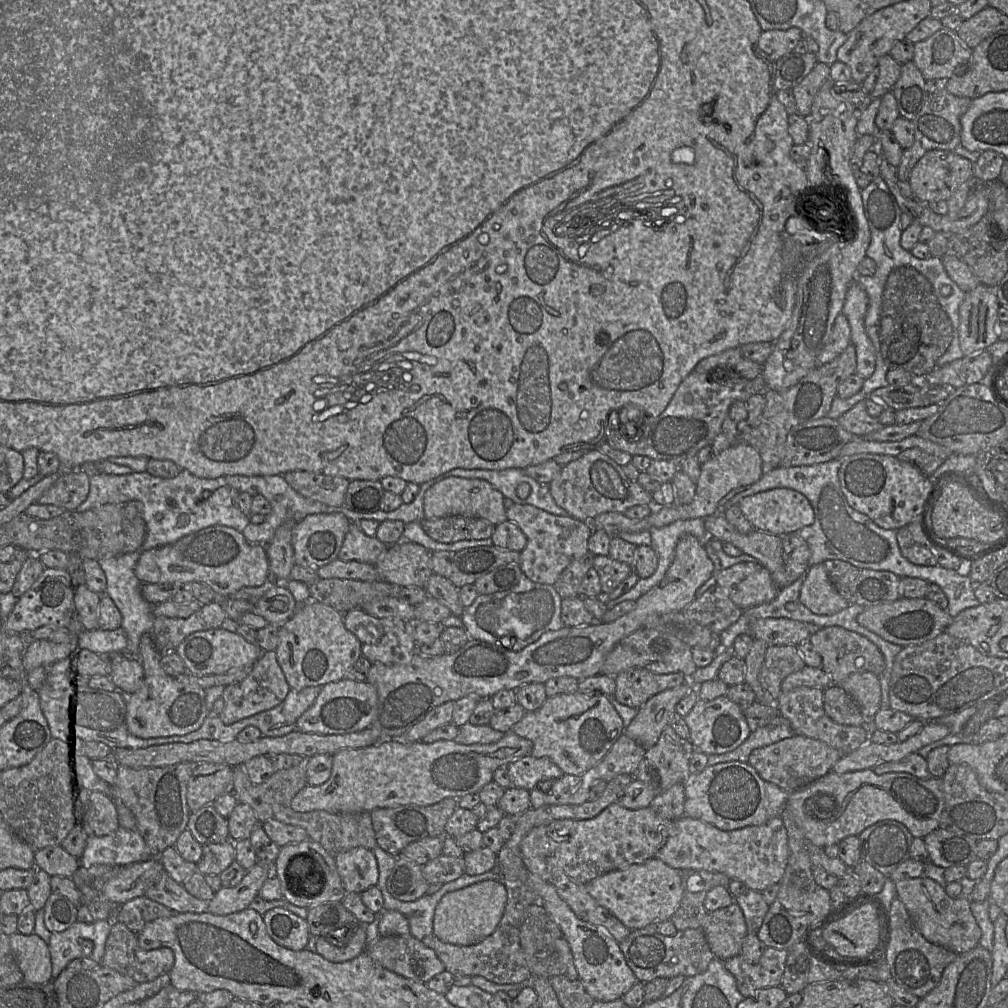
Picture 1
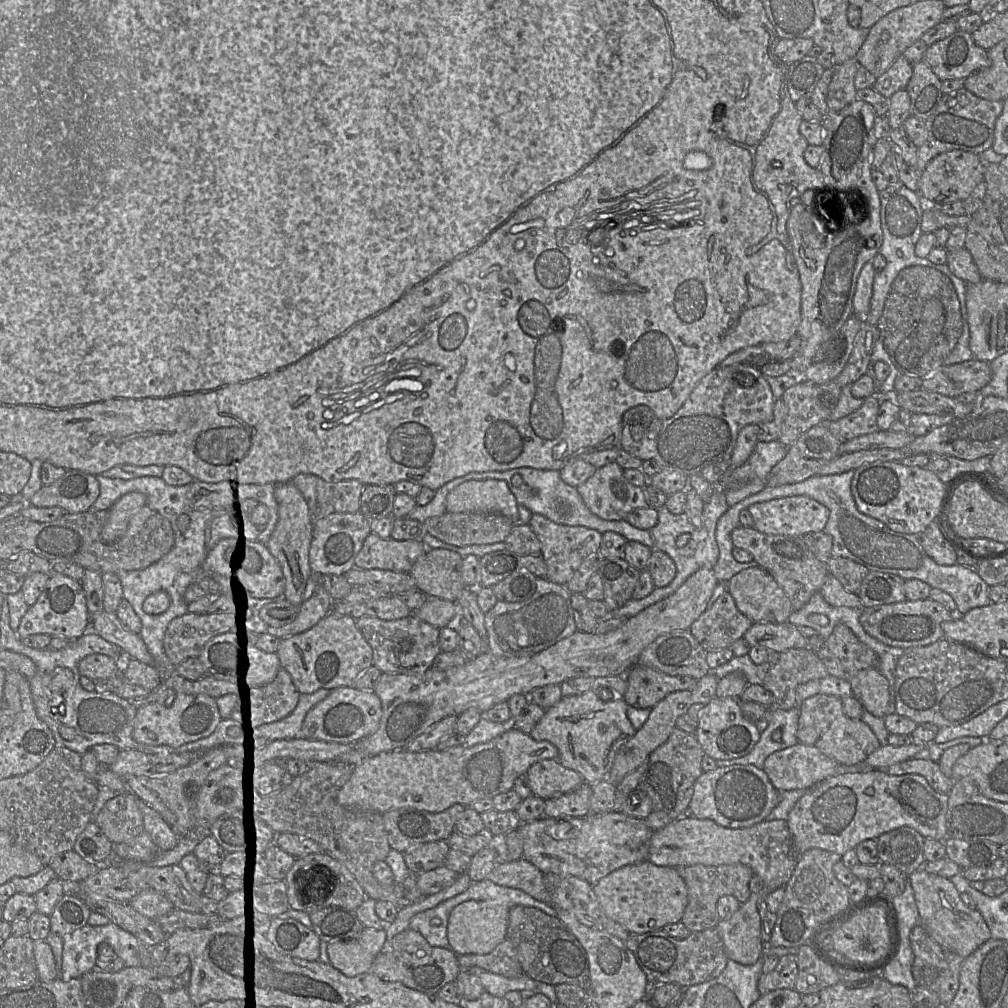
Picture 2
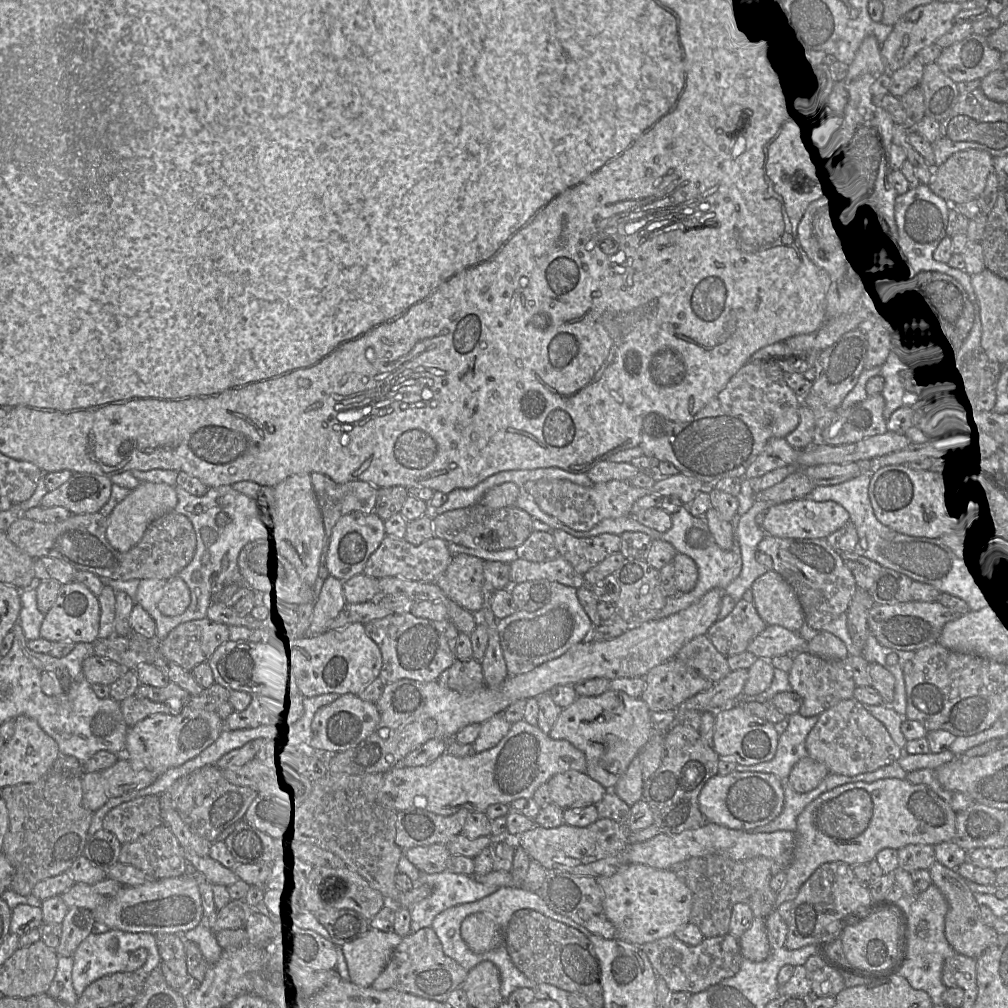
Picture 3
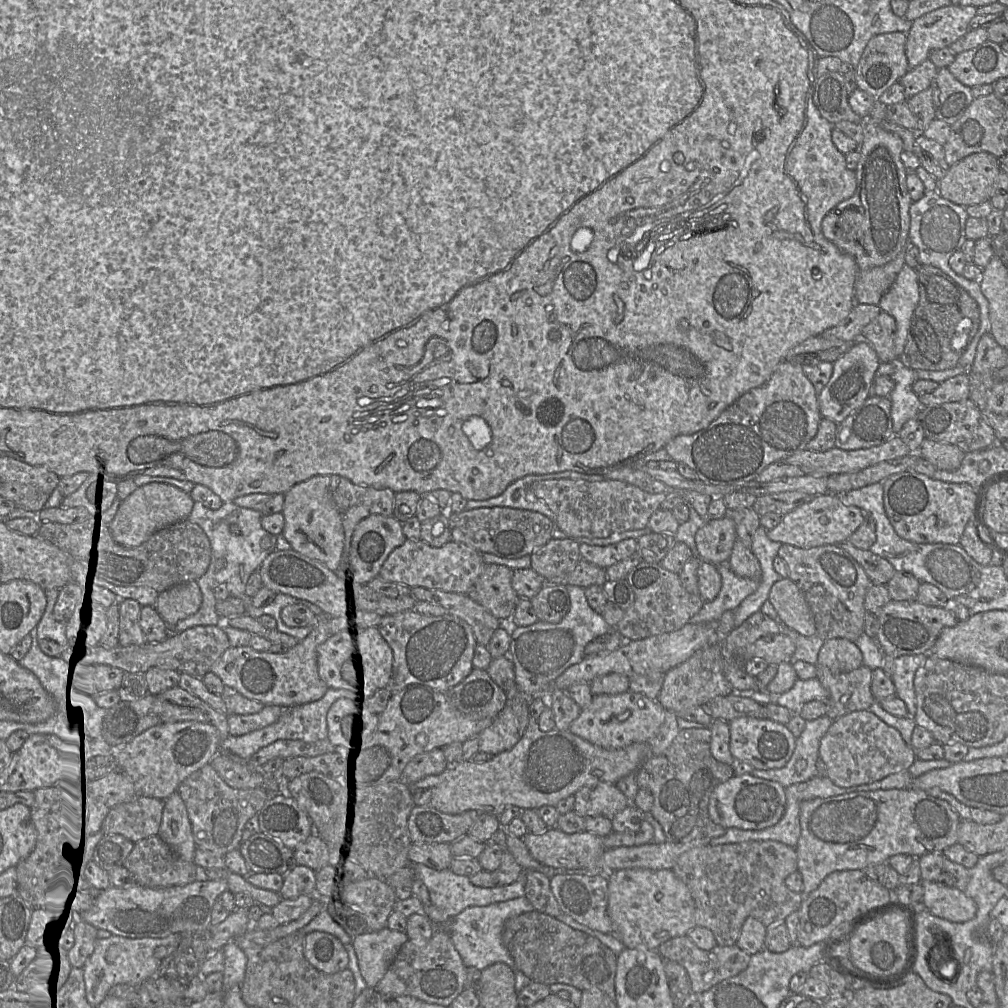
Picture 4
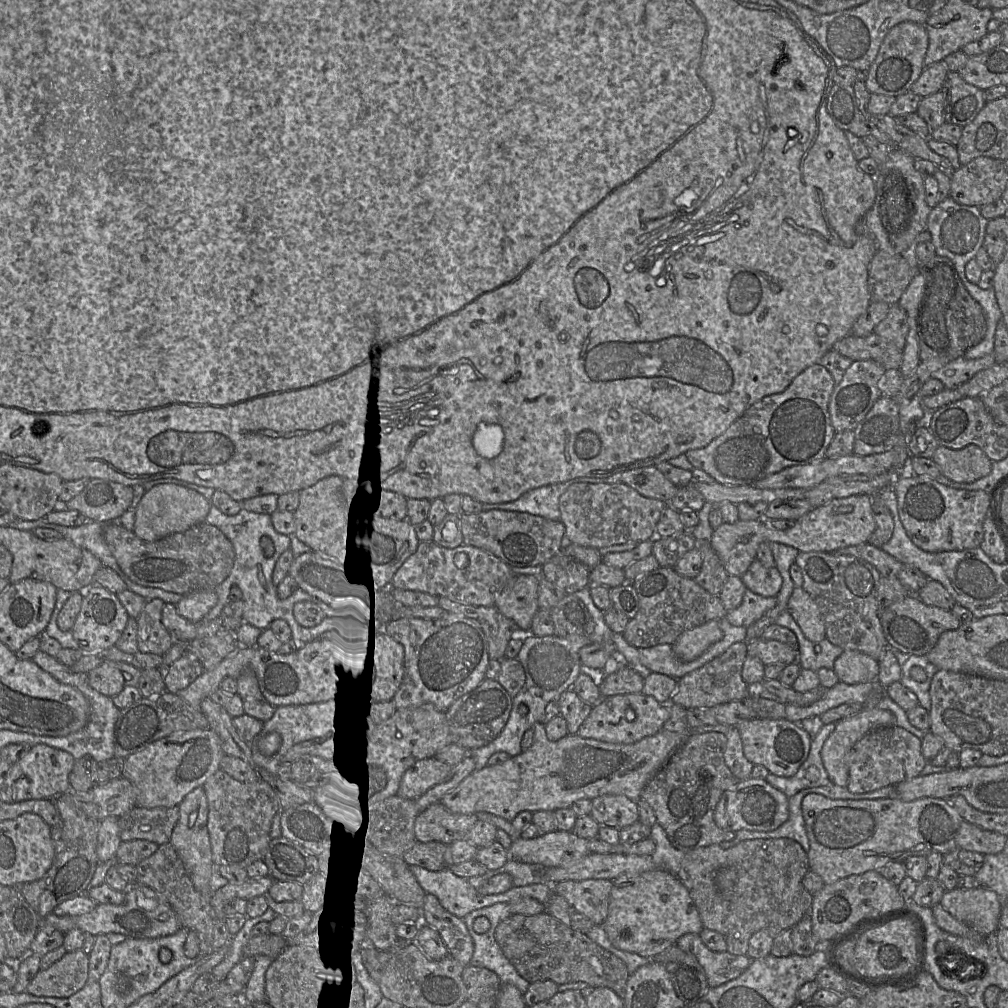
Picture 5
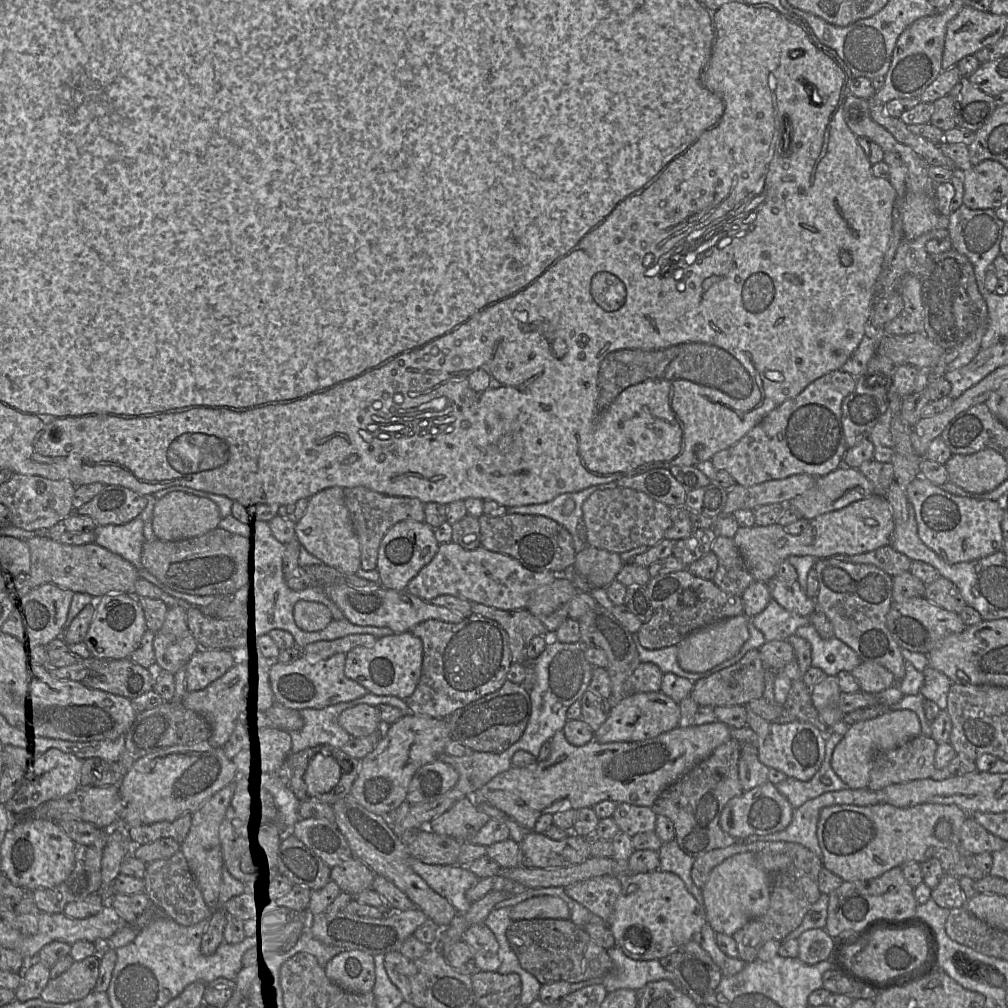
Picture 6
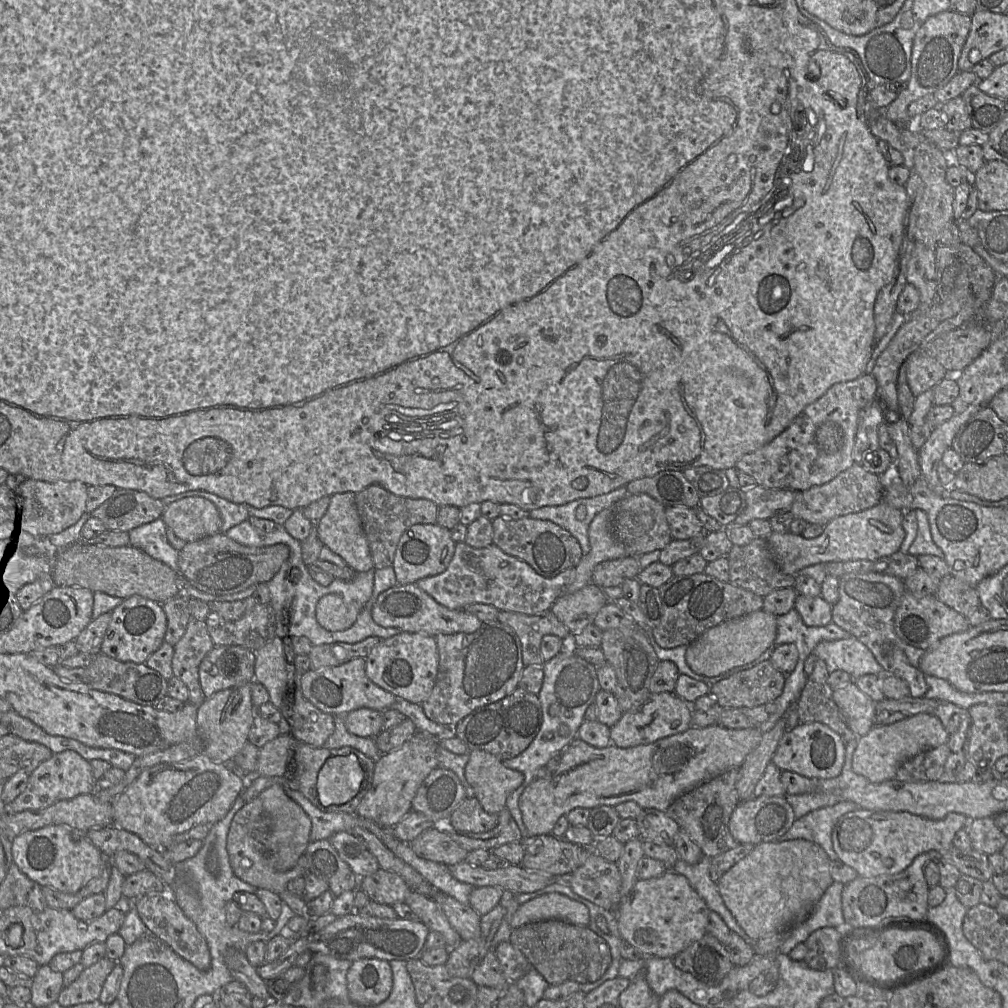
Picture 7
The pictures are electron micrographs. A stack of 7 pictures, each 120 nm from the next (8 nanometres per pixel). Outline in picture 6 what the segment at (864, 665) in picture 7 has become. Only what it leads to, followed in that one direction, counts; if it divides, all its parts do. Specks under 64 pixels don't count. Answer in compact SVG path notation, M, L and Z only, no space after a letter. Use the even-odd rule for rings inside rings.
M811 625L799 627L796 636L809 643L812 667L821 669L828 676L837 676L842 671L851 672L862 662L847 644L834 636L821 638Z

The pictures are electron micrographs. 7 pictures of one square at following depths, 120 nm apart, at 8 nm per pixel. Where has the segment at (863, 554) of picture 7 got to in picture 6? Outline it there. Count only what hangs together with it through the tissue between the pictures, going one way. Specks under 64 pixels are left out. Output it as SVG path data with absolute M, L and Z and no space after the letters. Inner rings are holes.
M872 495L848 506L809 520L808 528L799 535L787 533L781 525L740 527L732 538L747 570L756 582L775 578L776 568L790 556L829 558L835 554L862 554L887 546L895 530L892 508L883 496Z

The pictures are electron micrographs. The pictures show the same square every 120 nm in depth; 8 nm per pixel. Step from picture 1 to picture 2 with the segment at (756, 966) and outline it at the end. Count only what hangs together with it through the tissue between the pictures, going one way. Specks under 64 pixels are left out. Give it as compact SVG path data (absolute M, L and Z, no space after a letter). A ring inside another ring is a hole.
M785 955L779 959L773 971L762 973L758 981L758 991L762 996L778 989L794 989L797 974L796 956Z

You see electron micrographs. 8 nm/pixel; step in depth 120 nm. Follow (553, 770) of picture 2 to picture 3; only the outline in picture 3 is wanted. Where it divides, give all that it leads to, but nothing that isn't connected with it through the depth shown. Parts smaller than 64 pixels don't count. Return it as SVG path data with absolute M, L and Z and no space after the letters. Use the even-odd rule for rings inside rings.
M569 770L556 774L546 783L551 803L567 808L582 808L598 803L607 789L587 774Z

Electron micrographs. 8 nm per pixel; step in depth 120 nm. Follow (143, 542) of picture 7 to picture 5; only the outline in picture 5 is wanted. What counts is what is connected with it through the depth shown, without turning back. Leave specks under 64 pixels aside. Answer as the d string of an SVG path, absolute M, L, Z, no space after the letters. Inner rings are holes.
M87 521L77 527L68 527L47 522L47 528L58 531L64 539L91 552L103 566L111 568L116 574L124 574L105 542L105 524L107 523Z

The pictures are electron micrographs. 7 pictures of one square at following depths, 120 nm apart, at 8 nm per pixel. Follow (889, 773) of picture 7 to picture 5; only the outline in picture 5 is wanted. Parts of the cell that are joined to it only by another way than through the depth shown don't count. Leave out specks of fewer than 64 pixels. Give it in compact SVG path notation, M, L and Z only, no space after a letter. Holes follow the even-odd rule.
M865 709L840 720L821 749L823 765L834 785L846 787L849 781L847 753L854 744L872 730L897 726L896 717L887 710Z

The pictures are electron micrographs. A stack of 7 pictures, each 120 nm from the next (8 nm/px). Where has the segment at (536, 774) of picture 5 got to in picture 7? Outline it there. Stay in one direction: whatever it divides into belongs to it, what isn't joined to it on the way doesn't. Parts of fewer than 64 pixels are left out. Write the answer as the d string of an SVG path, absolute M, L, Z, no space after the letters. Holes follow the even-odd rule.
M719 724L706 728L688 730L653 743L622 748L608 746L597 748L575 738L561 752L561 762L550 777L536 778L523 791L519 799L519 808L523 822L531 835L551 834L561 816L566 816L575 808L592 809L597 806L616 806L633 801L643 809L657 809L665 812L675 799L694 789L698 785L740 766L747 755L760 743L763 732L758 727L748 729L730 729Z

